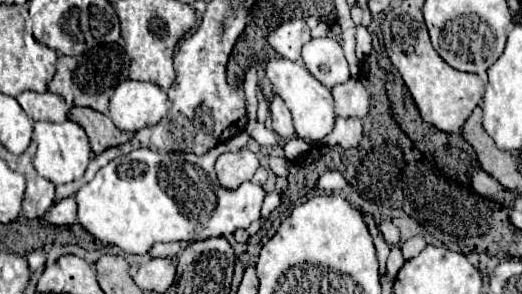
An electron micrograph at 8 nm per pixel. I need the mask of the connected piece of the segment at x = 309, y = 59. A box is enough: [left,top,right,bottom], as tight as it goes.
[303,36,349,88]

